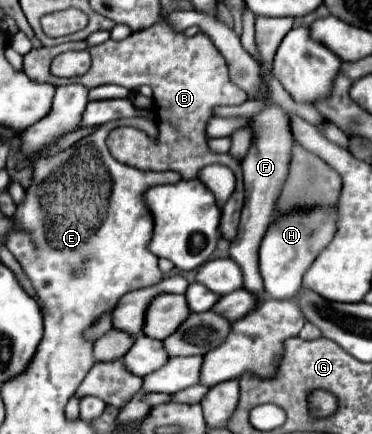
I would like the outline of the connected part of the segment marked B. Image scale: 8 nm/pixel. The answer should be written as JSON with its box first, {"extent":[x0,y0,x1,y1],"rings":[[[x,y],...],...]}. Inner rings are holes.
{"extent":[23,21,249,243],"rings":[[[159,21],[157,25],[131,33],[123,41],[105,41],[101,45],[89,45],[87,41],[75,41],[75,43],[65,43],[57,47],[41,47],[33,49],[23,57],[23,67],[25,75],[31,81],[37,83],[49,83],[49,85],[65,85],[65,83],[81,83],[87,89],[115,83],[121,85],[129,91],[139,89],[141,85],[149,85],[153,89],[153,99],[155,107],[159,111],[157,119],[157,137],[149,137],[145,131],[139,131],[135,127],[119,127],[113,129],[107,137],[107,147],[111,155],[131,167],[143,169],[143,171],[177,171],[185,180],[198,178],[199,171],[211,163],[221,163],[227,165],[235,177],[237,177],[237,187],[233,195],[227,199],[223,205],[223,215],[221,215],[221,237],[227,239],[229,243],[237,235],[237,225],[243,209],[243,177],[241,177],[241,163],[239,159],[231,157],[229,153],[213,153],[207,145],[209,135],[207,135],[207,123],[213,117],[213,109],[219,105],[241,105],[243,101],[249,99],[249,95],[233,85],[229,81],[229,71],[223,55],[219,49],[213,45],[213,41],[205,33],[197,33],[195,37],[187,37],[181,31],[175,31],[169,23]],[[87,49],[91,53],[91,69],[83,77],[75,79],[59,79],[49,73],[49,63],[55,55],[65,53],[65,51],[83,51]]]}

